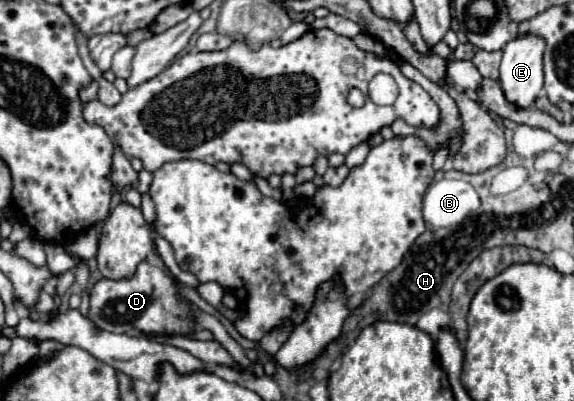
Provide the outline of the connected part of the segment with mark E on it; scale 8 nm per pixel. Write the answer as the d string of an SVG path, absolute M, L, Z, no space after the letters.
M517 36L511 42L507 42L503 50L503 60L501 60L501 78L499 84L503 88L505 98L519 106L527 108L535 102L535 98L543 90L543 50L545 50L545 38L543 36Z

